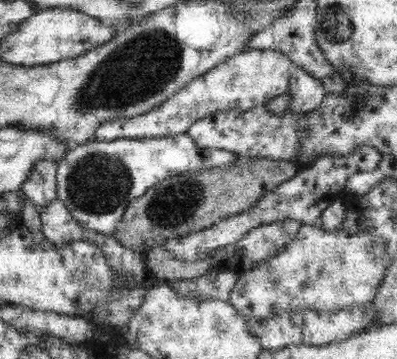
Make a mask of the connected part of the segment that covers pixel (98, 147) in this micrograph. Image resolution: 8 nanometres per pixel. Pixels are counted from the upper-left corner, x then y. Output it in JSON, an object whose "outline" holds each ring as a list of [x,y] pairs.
{"outline":[[[188,133],[162,138],[119,138],[110,142],[90,140],[74,145],[56,164],[58,199],[84,228],[112,235],[129,203],[158,182],[172,175],[195,173],[204,167],[234,165],[236,159],[237,154],[229,150],[196,146]]]}

